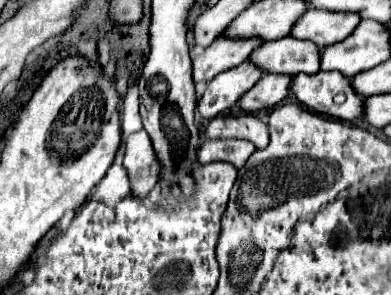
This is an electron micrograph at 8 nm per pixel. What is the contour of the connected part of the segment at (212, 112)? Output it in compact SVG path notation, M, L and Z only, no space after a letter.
M250 60L218 74L214 80L208 82L204 96L198 100L202 118L216 118L220 112L234 106L262 76L264 70L256 68L256 64L252 64Z

